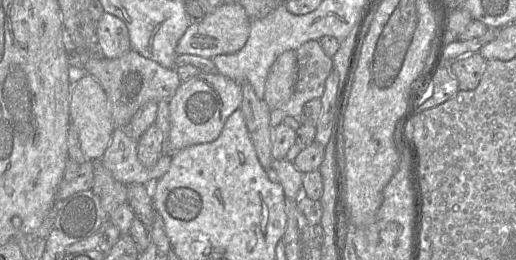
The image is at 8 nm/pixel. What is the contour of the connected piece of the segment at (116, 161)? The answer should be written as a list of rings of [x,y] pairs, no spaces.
[[[127,127],[115,128],[112,139],[101,161],[105,168],[110,171],[114,179],[125,185],[139,183],[152,186],[154,182],[160,179],[169,170],[171,165],[171,153],[162,154],[154,167],[146,168],[138,159],[138,143],[139,140],[128,135]]]

